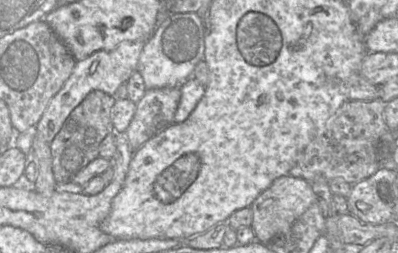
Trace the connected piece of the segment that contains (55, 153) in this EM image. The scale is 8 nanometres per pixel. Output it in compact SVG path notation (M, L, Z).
M91 91L65 120L60 131L50 144L52 170L58 186L70 185L73 178L82 169L99 157L99 147L102 140L109 133L114 132L111 109L115 102L116 99L113 96L103 91Z

